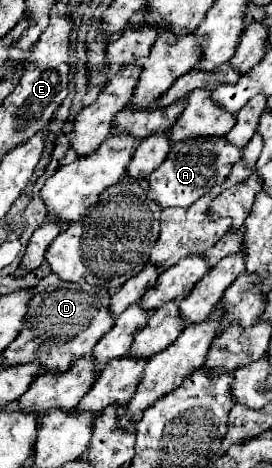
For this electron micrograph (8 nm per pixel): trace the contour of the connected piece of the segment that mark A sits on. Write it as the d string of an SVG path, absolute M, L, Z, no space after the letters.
M226 137L212 139L186 139L174 143L164 163L148 175L150 191L148 197L160 203L160 207L190 207L196 199L206 195L214 185L222 185L234 163L240 161L242 149L228 143Z

